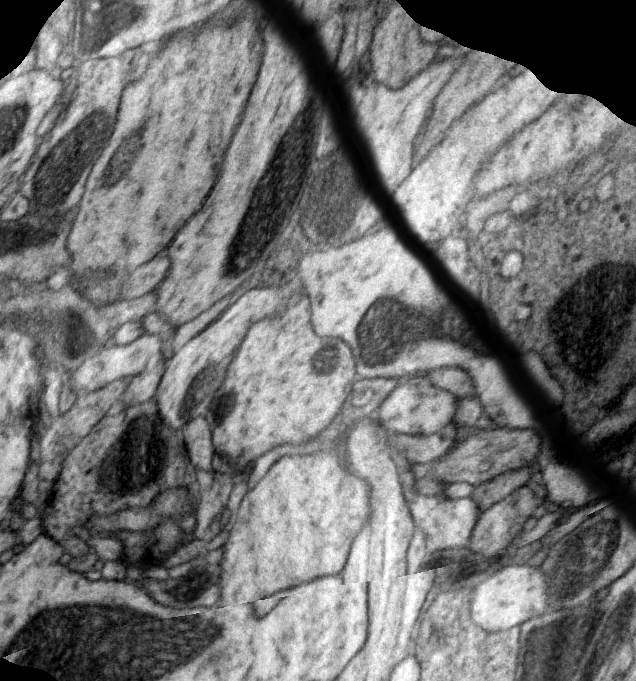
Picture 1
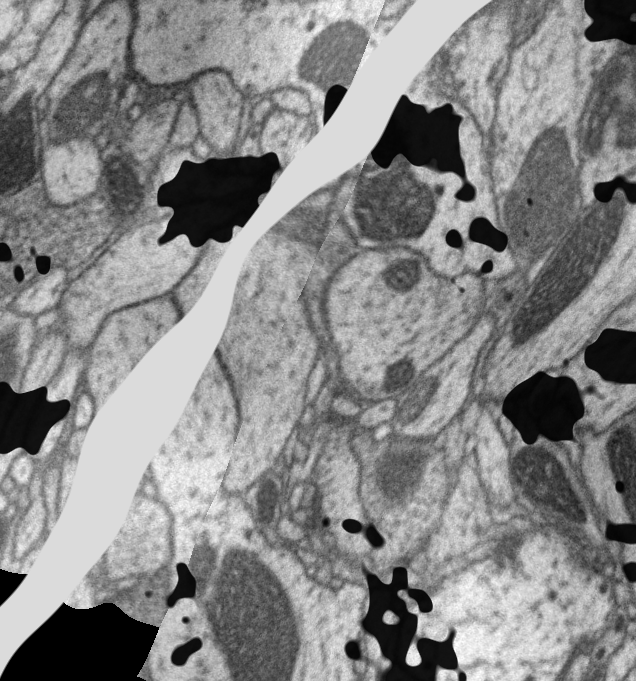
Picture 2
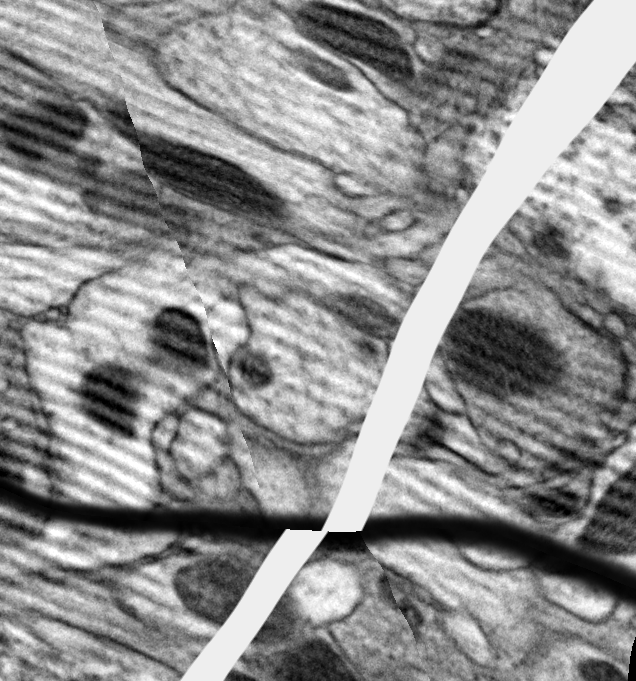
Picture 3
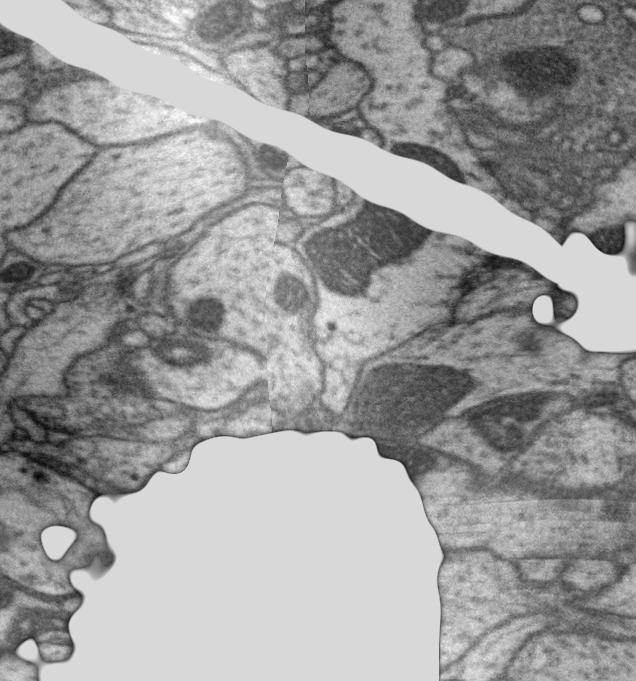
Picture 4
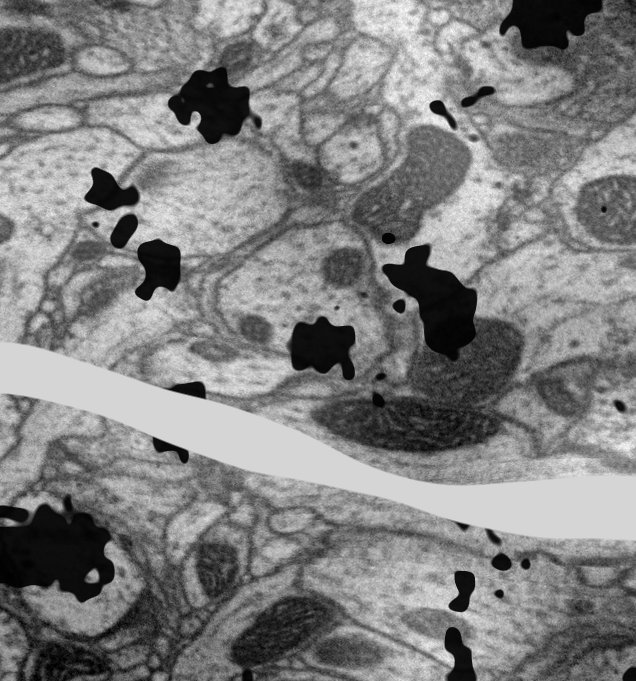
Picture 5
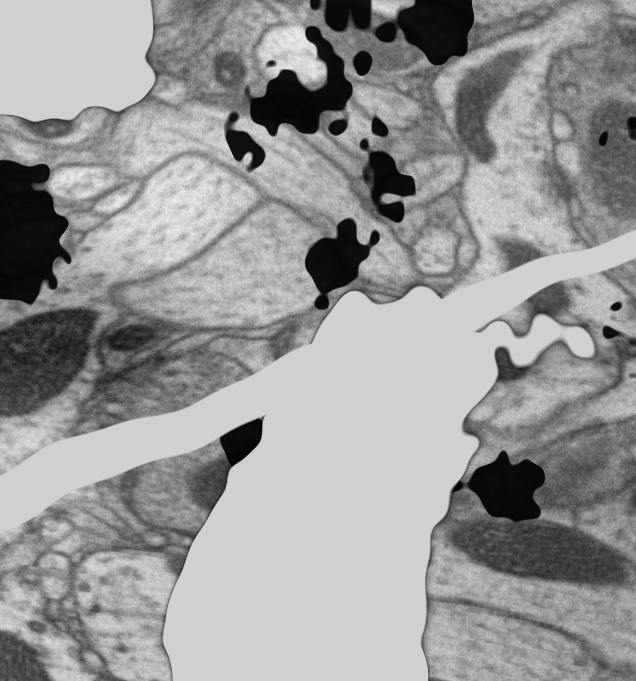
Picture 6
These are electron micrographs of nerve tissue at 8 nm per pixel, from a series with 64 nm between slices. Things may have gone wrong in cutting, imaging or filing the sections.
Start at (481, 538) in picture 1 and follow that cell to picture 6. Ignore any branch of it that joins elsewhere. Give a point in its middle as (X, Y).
(382, 101)

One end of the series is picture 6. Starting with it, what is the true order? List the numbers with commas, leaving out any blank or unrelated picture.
6, 3, 1, 2, 4, 5

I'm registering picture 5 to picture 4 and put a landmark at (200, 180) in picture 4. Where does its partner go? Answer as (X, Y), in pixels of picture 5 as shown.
(240, 201)

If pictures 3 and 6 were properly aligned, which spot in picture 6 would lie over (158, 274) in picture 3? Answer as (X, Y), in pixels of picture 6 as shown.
(541, 405)

